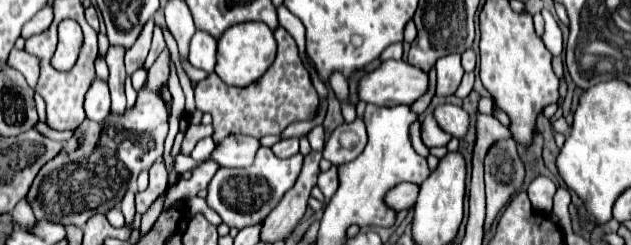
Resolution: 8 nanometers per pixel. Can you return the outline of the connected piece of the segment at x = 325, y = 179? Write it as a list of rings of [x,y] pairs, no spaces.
[[[331,166],[327,172],[321,172],[321,174],[319,174],[319,182],[317,182],[317,186],[321,188],[321,192],[323,192],[325,200],[329,202],[329,200],[331,200],[331,196],[335,194],[335,190],[339,188],[337,168],[335,168],[335,166]]]

